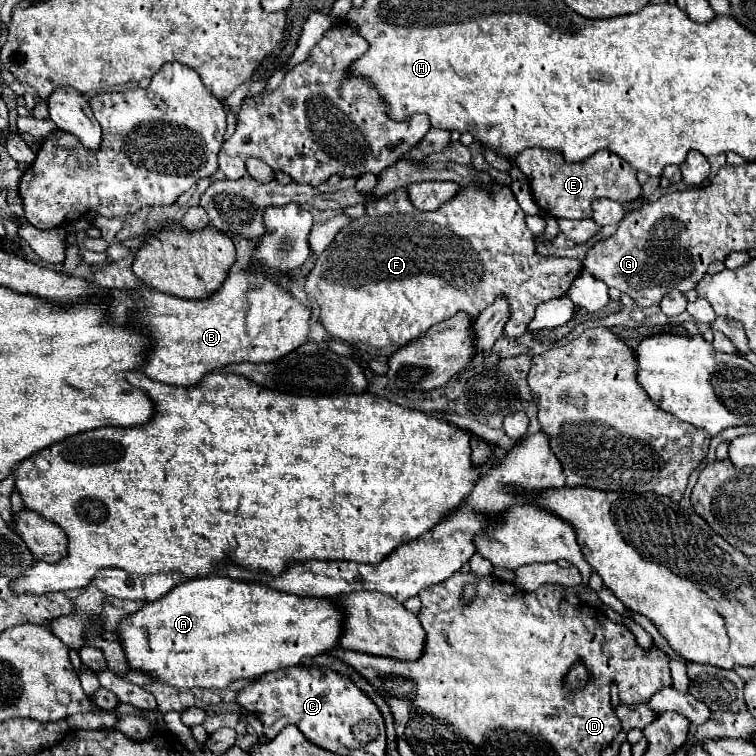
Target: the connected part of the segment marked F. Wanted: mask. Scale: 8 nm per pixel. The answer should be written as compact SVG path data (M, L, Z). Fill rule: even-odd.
M401 187L401 189L395 189L393 193L387 193L383 195L381 199L371 199L367 205L365 205L365 215L361 219L353 219L347 227L343 227L333 243L317 257L317 263L315 267L311 269L311 273L307 275L307 283L305 283L305 291L319 303L321 307L321 323L323 327L337 339L343 339L345 343L353 345L353 347L363 347L365 351L369 351L371 355L385 355L389 357L391 353L395 353L399 347L407 345L411 339L419 337L421 333L425 333L429 327L445 321L445 319L451 319L453 315L457 315L459 311L465 311L471 319L479 317L479 313L493 305L495 299L499 297L505 297L507 303L509 303L509 321L503 329L503 335L507 339L517 339L521 337L525 331L527 331L527 325L531 323L533 319L533 313L535 313L535 307L543 301L549 301L549 299L555 299L555 297L563 297L567 293L567 289L571 287L573 279L581 273L581 263L577 259L569 259L565 257L565 263L555 257L555 255L539 255L536 251L537 242L551 242L559 233L559 228L556 219L553 217L547 217L546 230L543 235L533 235L527 225L525 225L525 213L521 211L521 207L517 205L517 199L515 195L507 189L507 187L493 187L491 191L483 191L483 189L475 189L475 187L465 187L461 189L459 195L455 195L451 201L443 203L437 211L419 211L415 209L411 203L409 203L409 197L407 197L407 189Z

